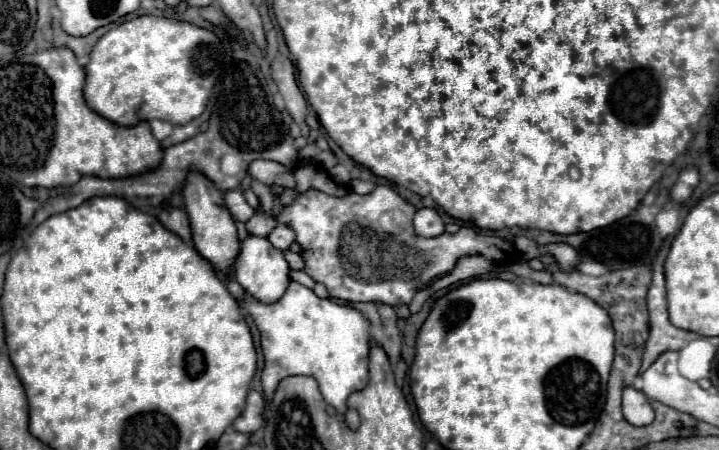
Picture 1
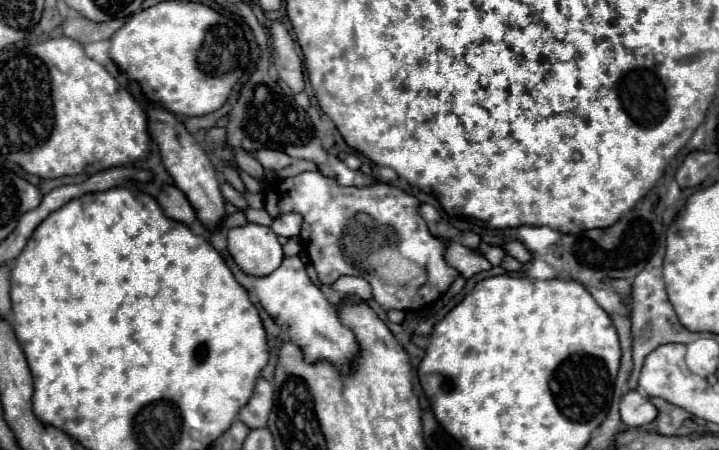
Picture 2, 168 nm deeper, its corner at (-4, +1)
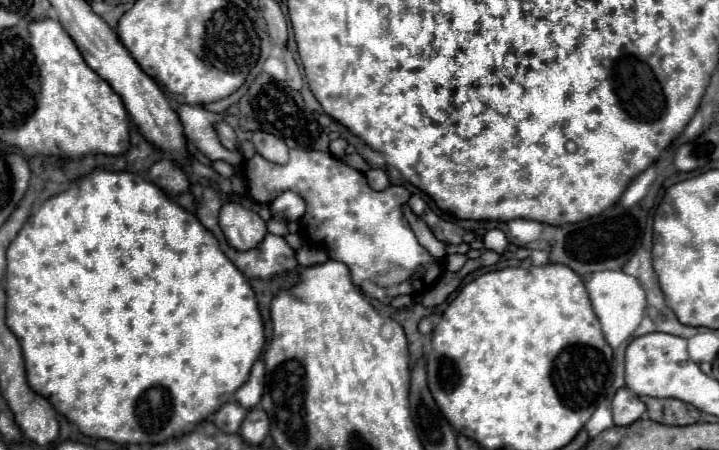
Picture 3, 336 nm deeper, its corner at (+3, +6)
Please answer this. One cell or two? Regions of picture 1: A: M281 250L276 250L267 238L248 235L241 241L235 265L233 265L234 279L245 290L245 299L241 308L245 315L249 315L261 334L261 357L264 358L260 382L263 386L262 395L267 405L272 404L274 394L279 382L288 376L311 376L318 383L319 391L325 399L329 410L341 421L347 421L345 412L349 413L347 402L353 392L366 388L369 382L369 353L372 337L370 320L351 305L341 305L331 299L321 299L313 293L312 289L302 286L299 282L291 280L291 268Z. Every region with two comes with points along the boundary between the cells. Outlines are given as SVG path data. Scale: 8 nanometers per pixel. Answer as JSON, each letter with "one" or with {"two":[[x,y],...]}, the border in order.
{"A":{"two":[[292,281],[282,296],[273,303],[265,304],[246,293]]}}

